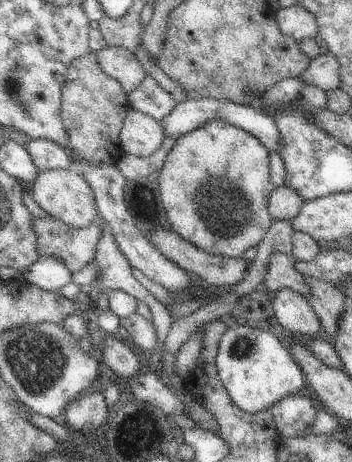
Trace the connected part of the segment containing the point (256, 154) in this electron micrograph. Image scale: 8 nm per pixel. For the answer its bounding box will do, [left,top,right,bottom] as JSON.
[156,120,276,257]

